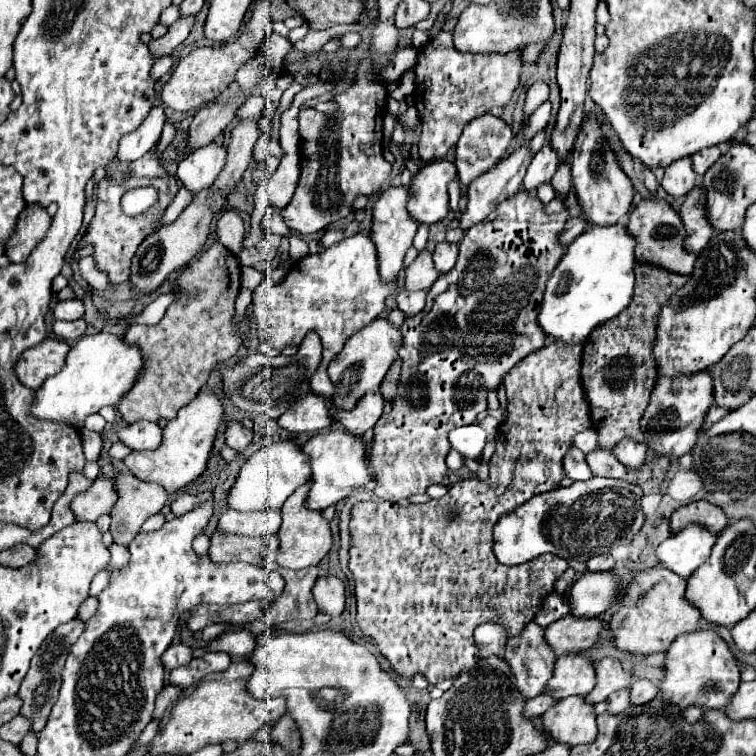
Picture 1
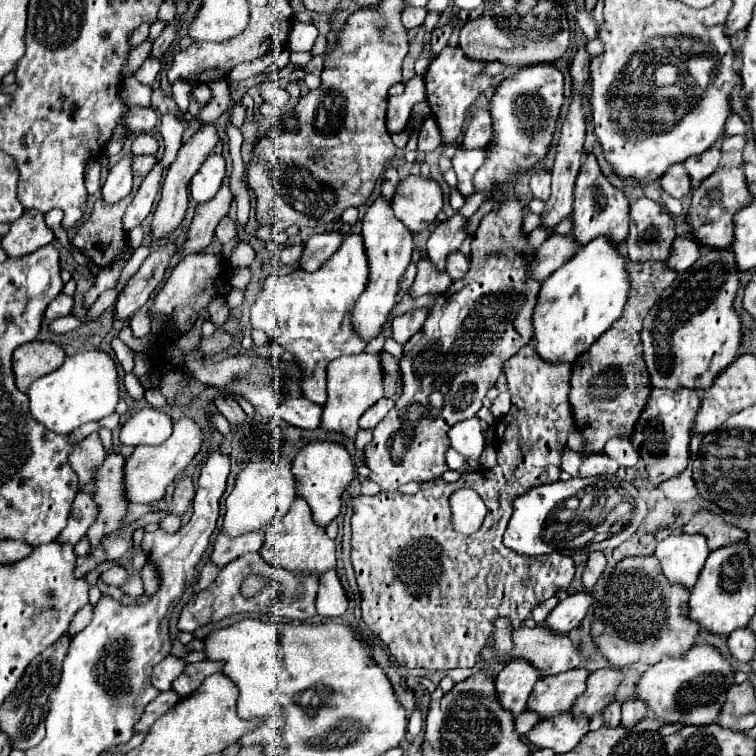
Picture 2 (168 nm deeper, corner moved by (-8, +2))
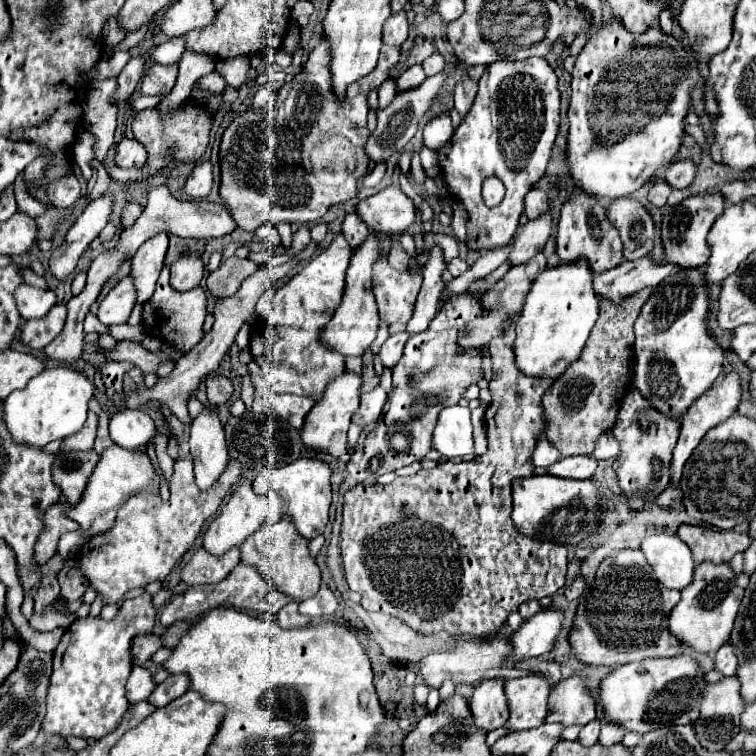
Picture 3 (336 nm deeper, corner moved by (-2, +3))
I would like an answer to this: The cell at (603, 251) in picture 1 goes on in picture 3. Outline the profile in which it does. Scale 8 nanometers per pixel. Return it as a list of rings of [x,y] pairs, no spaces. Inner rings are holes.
[[[586,259],[560,263],[538,275],[526,297],[526,303],[516,317],[516,363],[524,375],[556,379],[578,359],[590,331],[600,317],[600,297],[592,283],[594,271]]]

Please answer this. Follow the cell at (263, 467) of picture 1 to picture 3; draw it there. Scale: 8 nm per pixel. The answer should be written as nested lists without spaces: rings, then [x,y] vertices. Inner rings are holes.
[[[240,483],[238,489],[230,495],[228,503],[222,507],[220,515],[210,523],[208,531],[204,533],[204,549],[212,555],[222,555],[234,545],[244,543],[262,523],[272,523],[282,517],[282,501],[276,495],[258,495],[252,489],[252,483]]]

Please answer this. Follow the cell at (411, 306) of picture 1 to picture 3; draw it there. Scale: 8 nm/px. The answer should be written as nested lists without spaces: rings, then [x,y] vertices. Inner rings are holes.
[[[400,331],[400,333],[390,335],[390,337],[386,339],[386,343],[384,343],[382,349],[380,349],[380,357],[382,357],[384,367],[390,367],[390,369],[392,369],[392,367],[398,363],[398,359],[402,357],[402,349],[404,349],[408,337],[410,337],[410,333]]]

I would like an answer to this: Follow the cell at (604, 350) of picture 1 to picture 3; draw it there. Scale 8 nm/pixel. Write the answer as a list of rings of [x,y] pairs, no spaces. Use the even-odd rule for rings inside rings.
[[[646,287],[624,297],[620,303],[602,299],[600,319],[586,341],[580,357],[566,367],[566,371],[552,383],[544,395],[542,405],[546,411],[546,437],[564,455],[592,455],[598,435],[616,425],[618,407],[624,395],[634,387],[634,321],[640,315],[642,303],[650,297],[652,289]]]

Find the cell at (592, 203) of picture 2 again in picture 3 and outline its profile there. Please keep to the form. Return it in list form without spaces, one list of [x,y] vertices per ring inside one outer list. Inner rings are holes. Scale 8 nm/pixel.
[[[584,191],[572,193],[572,197],[562,205],[560,221],[558,221],[558,233],[556,233],[556,253],[562,263],[574,261],[578,257],[586,257],[592,271],[606,271],[622,263],[622,241],[618,235],[618,229],[610,223],[606,215],[606,207],[598,203],[594,195],[588,195]]]

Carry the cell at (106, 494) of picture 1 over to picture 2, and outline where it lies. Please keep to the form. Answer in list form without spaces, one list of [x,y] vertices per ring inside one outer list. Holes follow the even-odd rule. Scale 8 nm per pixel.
[[[78,492],[74,502],[72,502],[72,512],[68,516],[68,526],[64,532],[60,532],[58,540],[64,540],[64,544],[74,544],[80,542],[80,538],[86,536],[86,530],[96,518],[96,504],[90,494]]]

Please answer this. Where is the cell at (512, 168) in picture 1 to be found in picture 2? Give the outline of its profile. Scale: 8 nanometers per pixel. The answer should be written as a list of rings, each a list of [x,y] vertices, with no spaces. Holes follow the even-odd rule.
[[[452,216],[452,218],[440,222],[436,226],[436,230],[430,234],[430,238],[426,242],[426,256],[438,272],[446,272],[448,254],[460,250],[460,244],[466,238],[464,224],[466,224],[466,218]]]

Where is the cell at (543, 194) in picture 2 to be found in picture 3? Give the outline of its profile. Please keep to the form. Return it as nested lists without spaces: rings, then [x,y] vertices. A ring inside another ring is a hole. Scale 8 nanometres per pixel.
[[[534,187],[526,195],[526,215],[528,215],[528,219],[536,219],[540,215],[540,211],[546,211],[546,203],[548,203],[548,195]]]

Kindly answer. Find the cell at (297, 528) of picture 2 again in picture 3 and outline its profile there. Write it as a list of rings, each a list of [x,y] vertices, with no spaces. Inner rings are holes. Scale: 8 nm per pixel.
[[[284,515],[278,523],[266,525],[264,533],[256,531],[254,535],[250,535],[240,545],[240,553],[242,553],[242,561],[258,567],[258,571],[274,587],[278,587],[278,591],[290,595],[294,601],[304,601],[304,599],[316,595],[316,591],[320,587],[320,567],[318,567],[316,559],[310,555],[308,543],[310,543],[308,539],[298,535],[292,519]]]

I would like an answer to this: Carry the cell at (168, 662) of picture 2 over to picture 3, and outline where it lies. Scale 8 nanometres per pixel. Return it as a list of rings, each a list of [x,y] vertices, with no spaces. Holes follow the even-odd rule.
[[[134,665],[132,669],[132,675],[126,683],[126,695],[132,703],[140,703],[140,701],[146,701],[152,691],[156,689],[156,681],[154,681],[154,675],[146,669],[146,667],[140,667],[140,665]]]

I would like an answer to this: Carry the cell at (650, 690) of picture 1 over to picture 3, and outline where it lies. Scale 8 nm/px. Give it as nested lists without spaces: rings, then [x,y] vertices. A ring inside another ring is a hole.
[[[604,723],[598,741],[600,741],[600,743],[606,743],[606,745],[618,743],[618,741],[624,737],[624,733],[626,733],[626,731],[622,729],[620,723]]]

